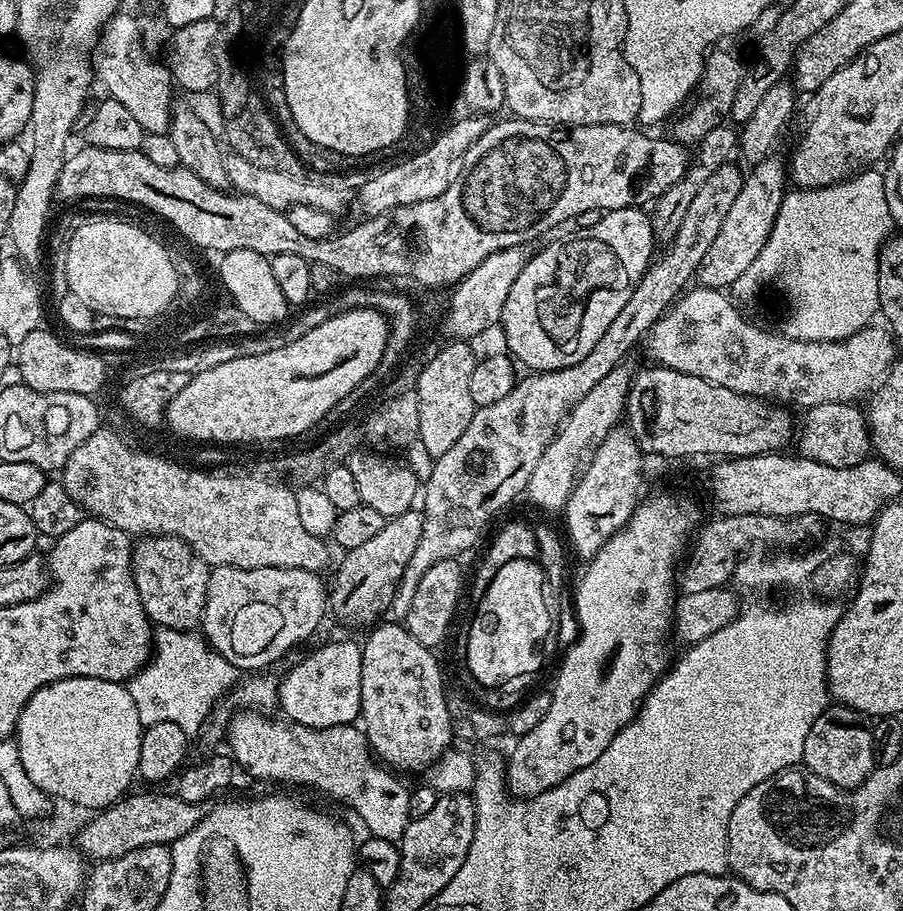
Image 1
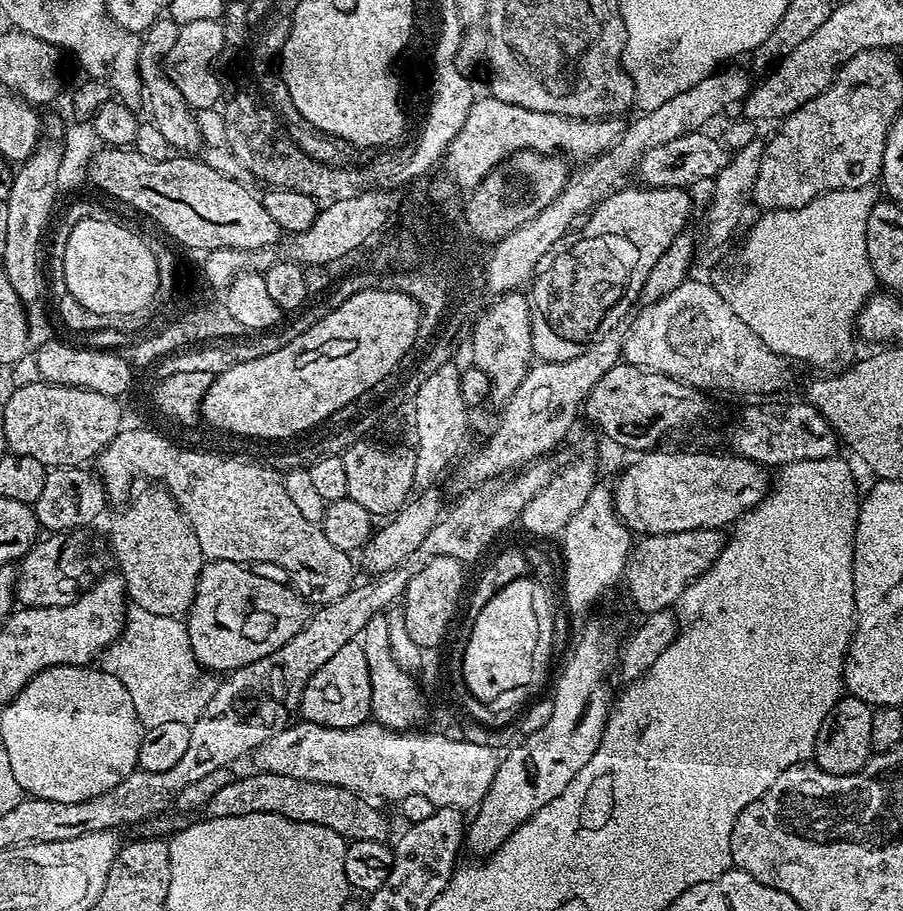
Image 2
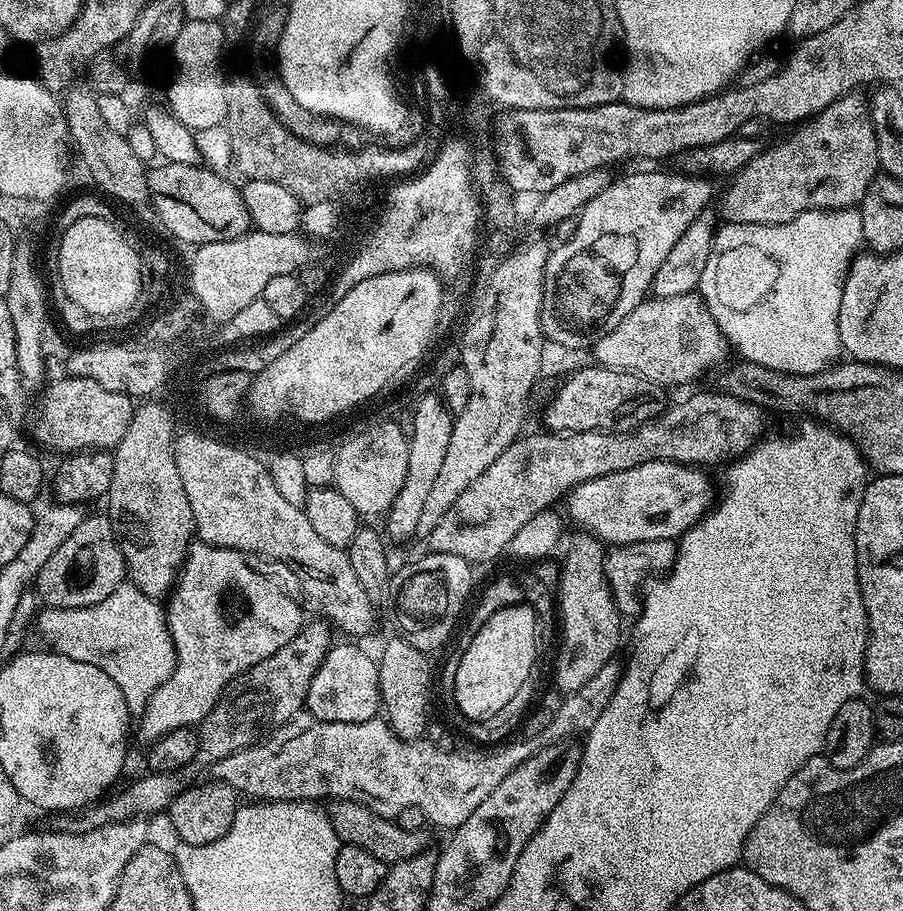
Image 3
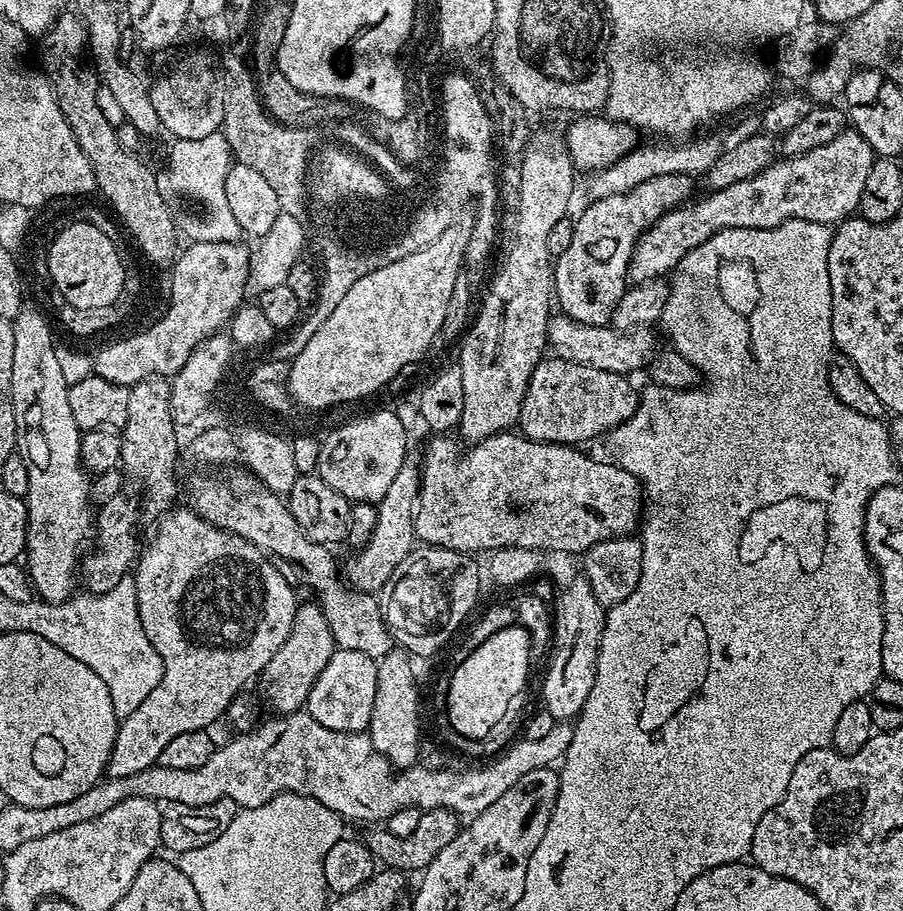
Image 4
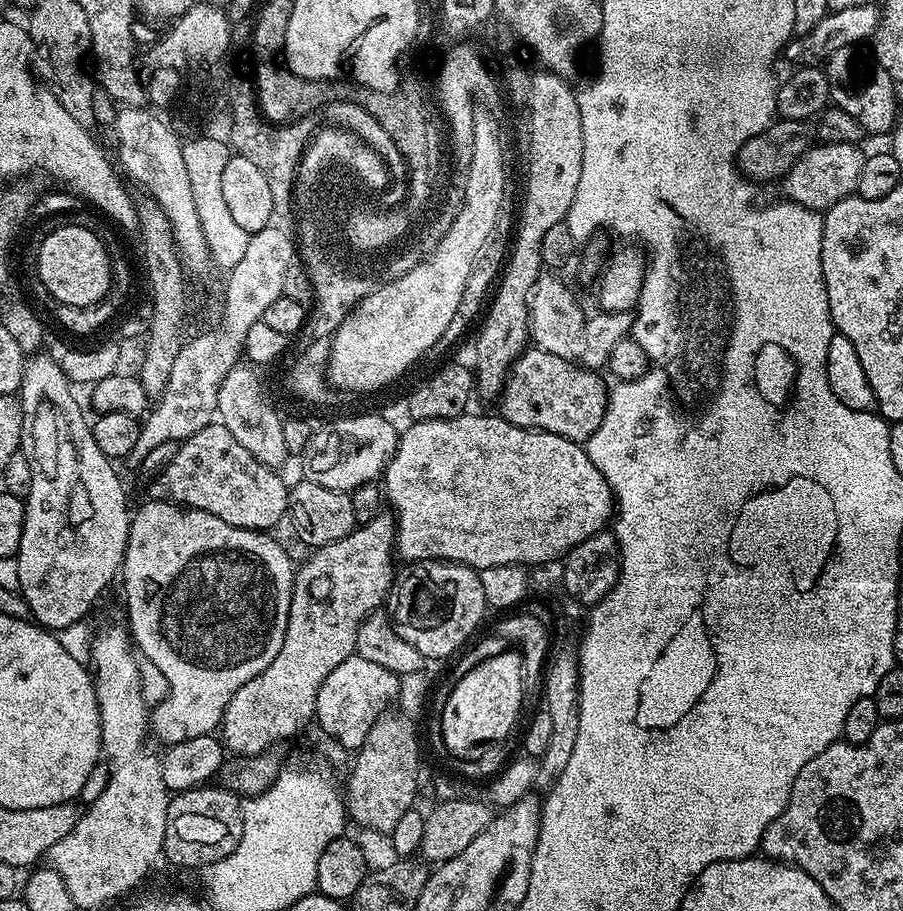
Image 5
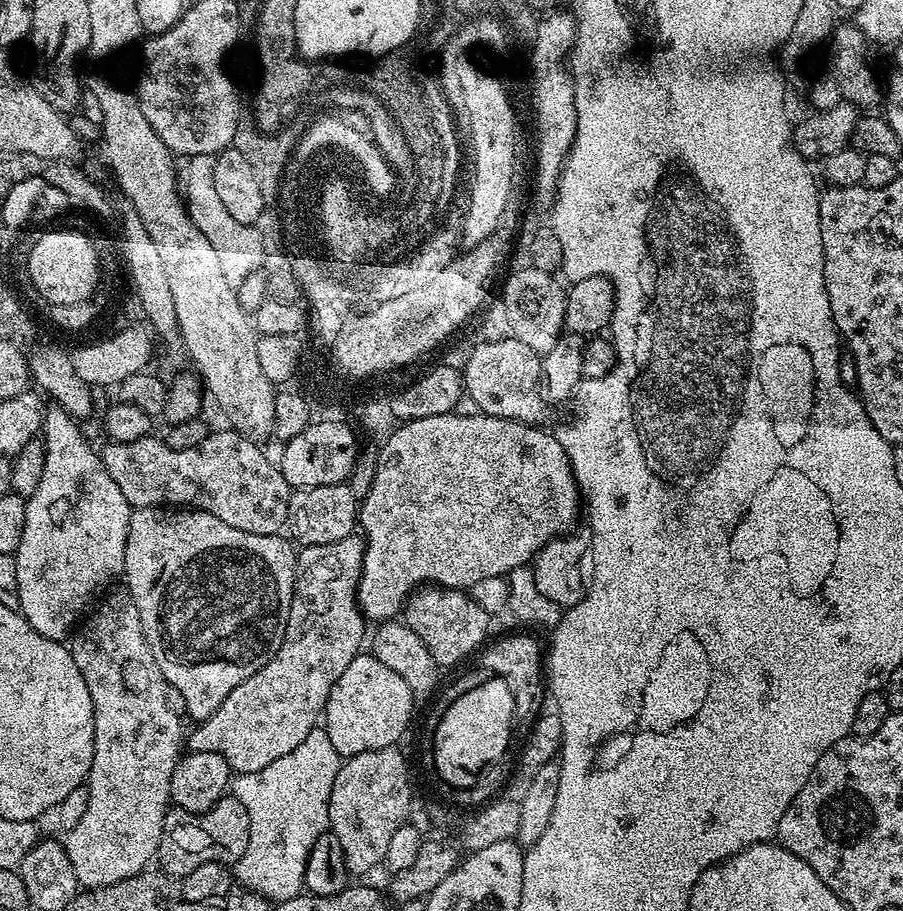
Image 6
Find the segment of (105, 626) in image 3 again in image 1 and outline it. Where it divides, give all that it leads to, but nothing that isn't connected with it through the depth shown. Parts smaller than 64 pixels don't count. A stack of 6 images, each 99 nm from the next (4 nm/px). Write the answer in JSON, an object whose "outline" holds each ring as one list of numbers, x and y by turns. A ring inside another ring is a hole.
{"outline":[[159,627,153,635,153,654,127,683,143,727,173,722,190,738,199,735,223,696,239,681,240,670,222,658,197,631]]}

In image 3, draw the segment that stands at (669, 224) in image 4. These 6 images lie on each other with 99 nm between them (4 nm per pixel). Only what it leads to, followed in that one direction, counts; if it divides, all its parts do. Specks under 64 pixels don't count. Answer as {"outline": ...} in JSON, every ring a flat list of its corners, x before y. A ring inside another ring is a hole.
{"outline":[[849,94,842,97,840,100,835,100,830,106,826,106,826,110,822,110,817,116,812,117,811,120,805,120,795,129,793,136,785,138,781,144,776,144,773,148,765,147,759,152,752,161,744,167,740,172,735,173,731,177,728,189,724,192,724,205,721,206,720,212,725,217,723,218,730,224,785,224,791,220,797,219,801,214,811,214,817,210,826,208,851,208,859,205,863,196,867,192,867,187,878,175,880,168,880,159,878,158,878,142,874,134,874,126,870,119,870,108,860,94]]}

